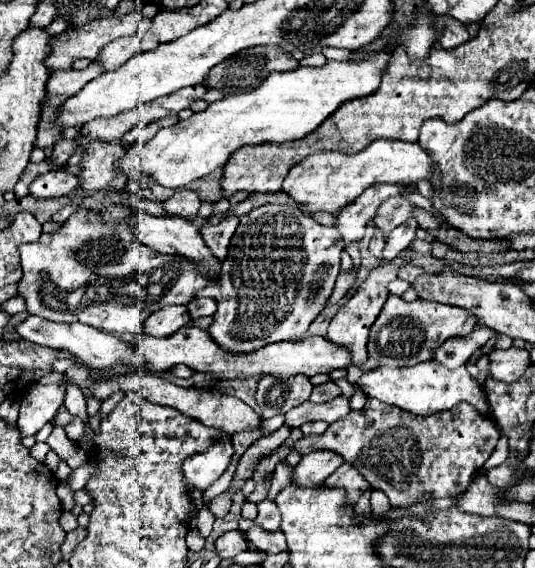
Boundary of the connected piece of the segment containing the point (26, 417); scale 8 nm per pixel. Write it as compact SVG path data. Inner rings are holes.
M32 384L26 388L20 416L18 416L18 430L22 436L34 436L48 420L52 420L62 406L64 390L58 384Z

